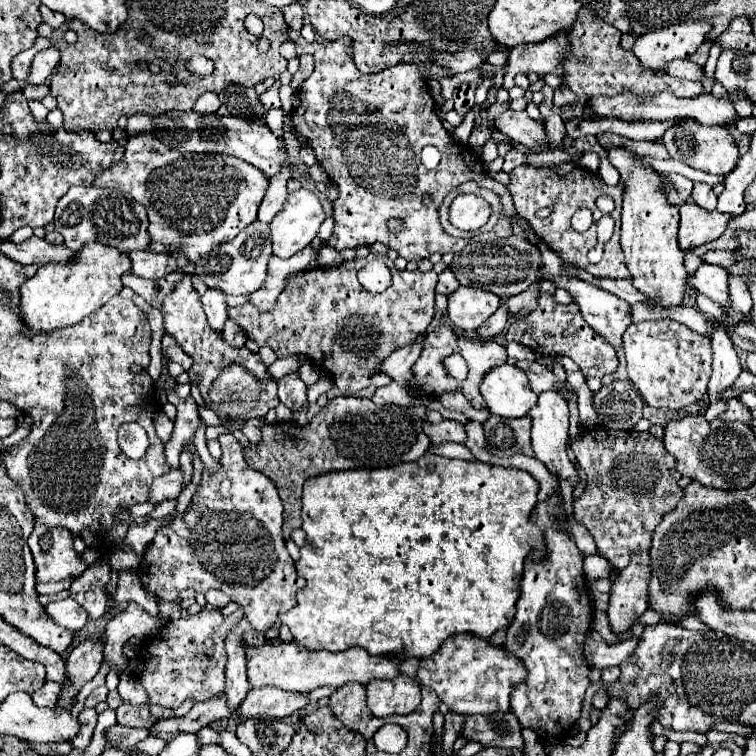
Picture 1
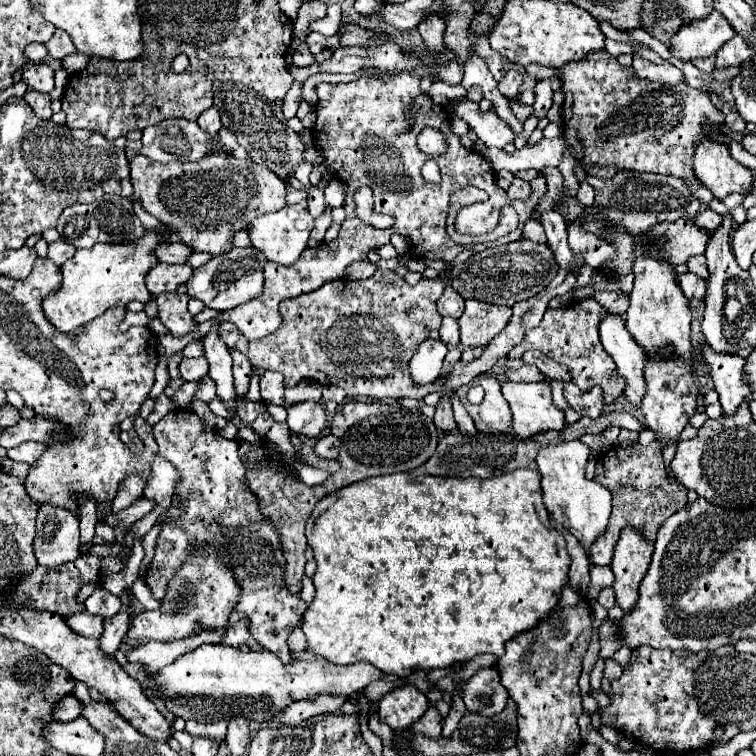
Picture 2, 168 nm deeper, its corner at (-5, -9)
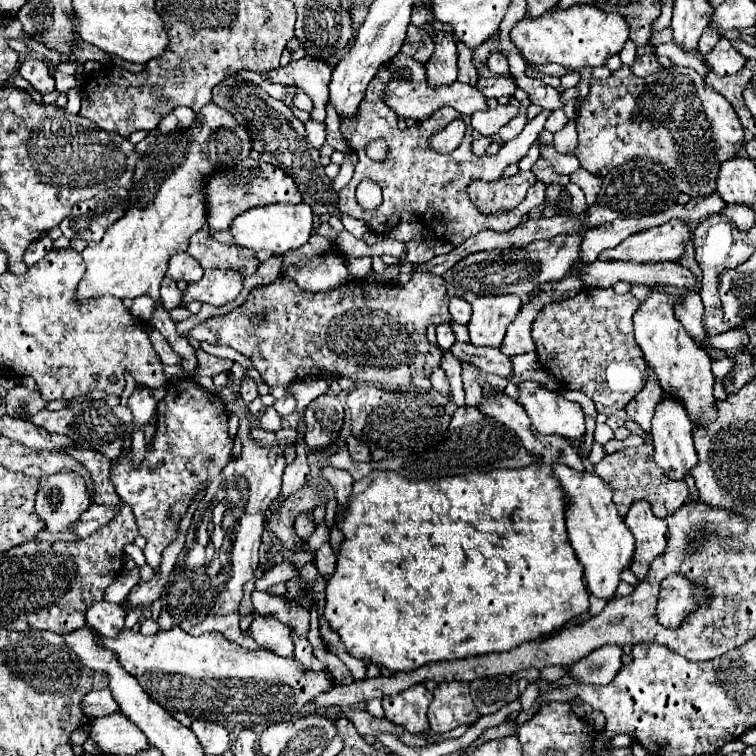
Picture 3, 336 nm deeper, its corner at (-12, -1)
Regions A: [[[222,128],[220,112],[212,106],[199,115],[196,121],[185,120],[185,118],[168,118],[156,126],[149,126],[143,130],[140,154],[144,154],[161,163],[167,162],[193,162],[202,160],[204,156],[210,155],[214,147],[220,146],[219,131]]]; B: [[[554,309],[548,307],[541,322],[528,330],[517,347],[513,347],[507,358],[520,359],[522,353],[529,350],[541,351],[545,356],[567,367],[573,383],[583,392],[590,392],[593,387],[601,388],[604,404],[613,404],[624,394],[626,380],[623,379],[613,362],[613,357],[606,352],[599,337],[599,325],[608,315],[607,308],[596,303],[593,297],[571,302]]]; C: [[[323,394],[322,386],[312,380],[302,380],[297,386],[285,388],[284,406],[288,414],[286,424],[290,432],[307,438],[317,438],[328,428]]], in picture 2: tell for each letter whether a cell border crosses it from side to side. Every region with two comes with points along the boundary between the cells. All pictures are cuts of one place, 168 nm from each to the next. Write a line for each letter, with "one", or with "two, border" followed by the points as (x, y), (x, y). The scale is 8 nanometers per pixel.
A: two, border (196, 121), (209, 135), (214, 146)
B: one
C: two, border (322, 402), (313, 400), (300, 401), (286, 407)

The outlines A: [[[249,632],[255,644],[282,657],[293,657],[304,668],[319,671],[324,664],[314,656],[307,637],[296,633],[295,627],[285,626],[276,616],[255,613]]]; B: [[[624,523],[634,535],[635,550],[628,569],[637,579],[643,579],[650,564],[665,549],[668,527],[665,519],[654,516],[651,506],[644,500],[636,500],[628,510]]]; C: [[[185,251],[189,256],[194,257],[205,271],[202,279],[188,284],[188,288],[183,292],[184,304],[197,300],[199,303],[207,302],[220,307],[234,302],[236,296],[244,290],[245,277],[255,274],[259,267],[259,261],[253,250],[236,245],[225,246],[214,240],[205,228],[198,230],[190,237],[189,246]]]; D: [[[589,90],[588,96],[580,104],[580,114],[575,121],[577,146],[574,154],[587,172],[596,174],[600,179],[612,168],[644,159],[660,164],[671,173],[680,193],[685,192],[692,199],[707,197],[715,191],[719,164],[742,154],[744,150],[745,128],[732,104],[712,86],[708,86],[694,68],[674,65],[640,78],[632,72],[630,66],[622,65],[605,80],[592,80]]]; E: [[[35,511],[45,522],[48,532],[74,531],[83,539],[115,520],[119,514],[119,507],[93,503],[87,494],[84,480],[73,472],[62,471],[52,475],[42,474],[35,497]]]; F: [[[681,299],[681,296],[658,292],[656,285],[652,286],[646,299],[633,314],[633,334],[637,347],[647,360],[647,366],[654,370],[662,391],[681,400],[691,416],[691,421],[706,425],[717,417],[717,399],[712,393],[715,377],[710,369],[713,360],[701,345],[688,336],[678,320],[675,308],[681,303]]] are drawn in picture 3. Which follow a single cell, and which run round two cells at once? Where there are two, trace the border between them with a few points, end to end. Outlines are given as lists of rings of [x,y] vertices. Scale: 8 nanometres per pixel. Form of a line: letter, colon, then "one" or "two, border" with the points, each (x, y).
A: two, border (290, 626), (288, 634), (292, 643), (293, 656)
B: one
C: two, border (205, 269), (209, 267), (234, 267), (245, 276)
D: one
E: two, border (92, 502), (79, 517), (73, 527), (74, 530)
F: one

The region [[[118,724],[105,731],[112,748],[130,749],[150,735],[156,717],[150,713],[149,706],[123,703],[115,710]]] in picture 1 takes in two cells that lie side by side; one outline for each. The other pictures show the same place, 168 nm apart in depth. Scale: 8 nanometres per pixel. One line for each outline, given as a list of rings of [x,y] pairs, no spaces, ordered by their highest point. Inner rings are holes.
[[[123,703],[115,710],[117,722],[124,727],[151,729],[156,717],[150,713],[149,706]]]
[[[117,724],[105,731],[105,736],[111,742],[112,748],[130,749],[150,735],[150,730],[145,728],[129,728]]]

